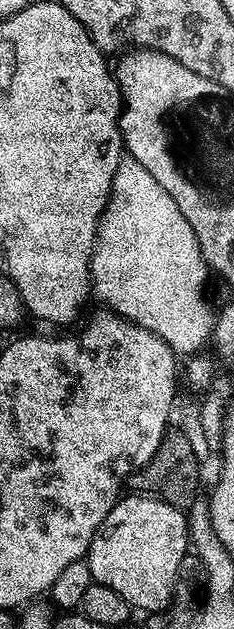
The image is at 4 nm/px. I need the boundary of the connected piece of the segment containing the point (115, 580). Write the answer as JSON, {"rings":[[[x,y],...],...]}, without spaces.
{"rings":[[[131,493],[131,496],[120,498],[115,508],[107,514],[102,525],[95,530],[93,541],[89,545],[85,562],[91,570],[92,580],[101,585],[109,585],[132,608],[143,610],[143,613],[162,611],[175,593],[175,584],[180,578],[179,566],[183,558],[189,555],[189,519],[180,508],[156,499],[153,495]]]}

